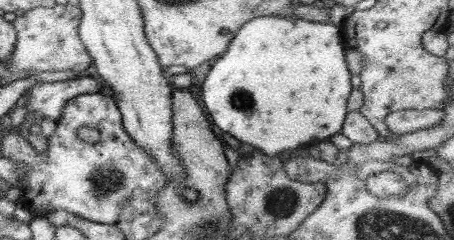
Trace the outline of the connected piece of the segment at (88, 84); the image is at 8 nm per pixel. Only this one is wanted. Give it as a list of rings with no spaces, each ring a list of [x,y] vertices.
[[[91,73],[65,81],[38,82],[25,91],[28,102],[24,107],[37,113],[39,119],[48,118],[57,123],[70,98],[80,93],[98,92],[103,84],[105,85]]]

